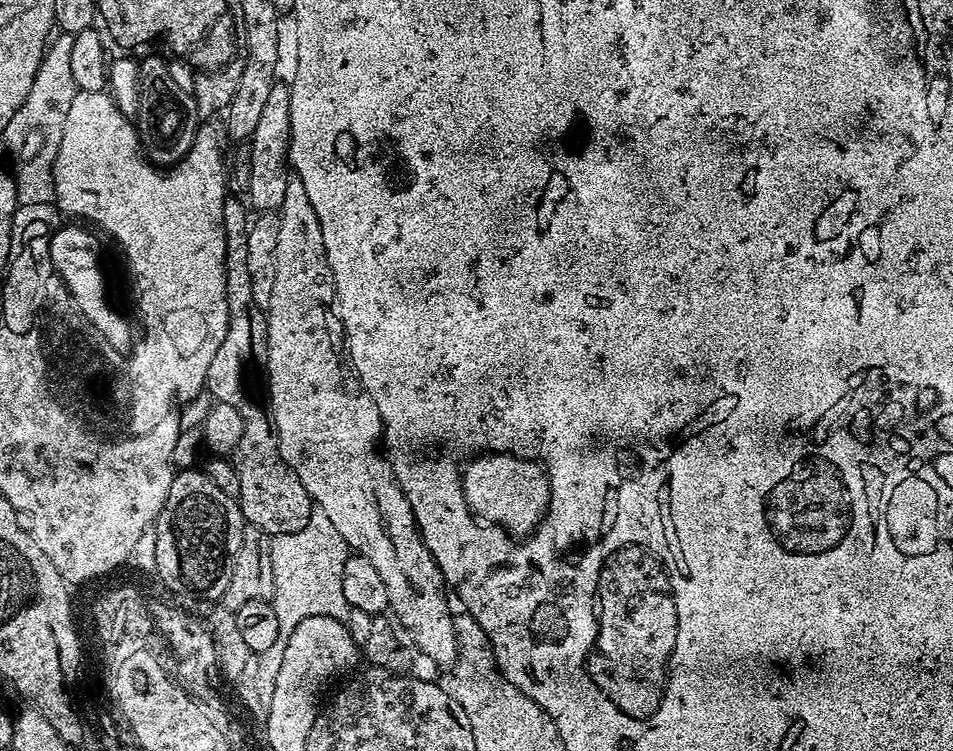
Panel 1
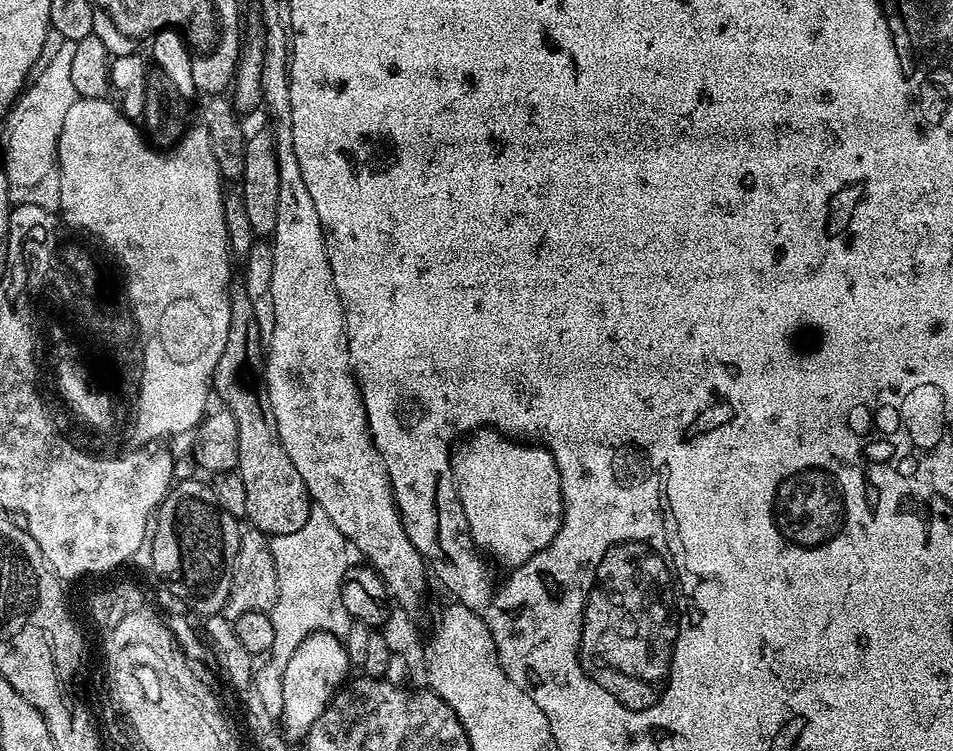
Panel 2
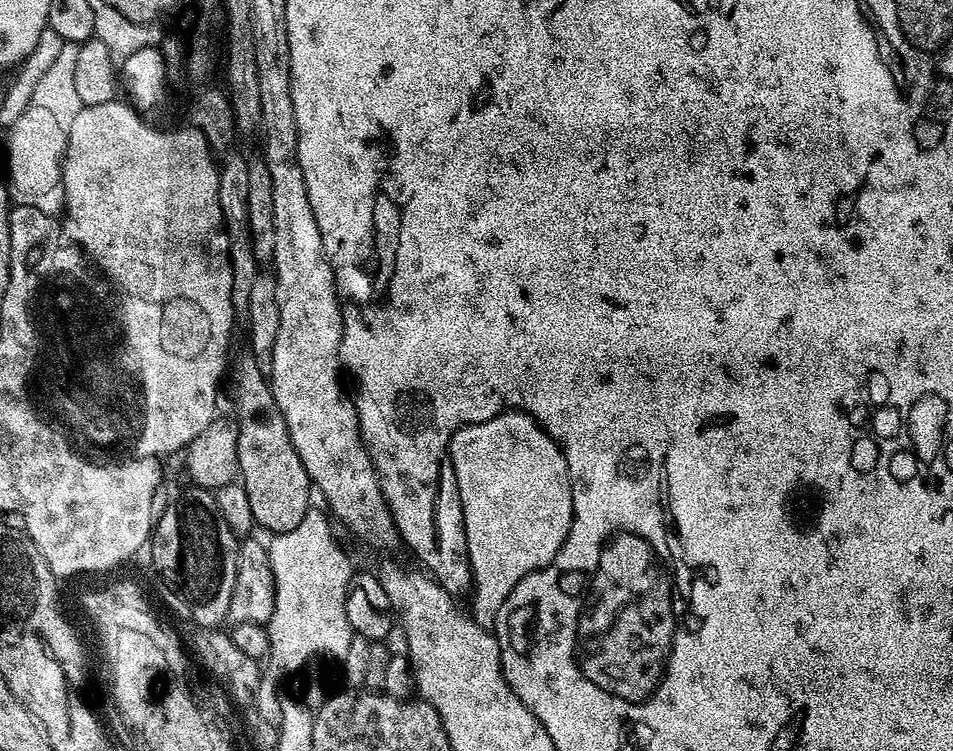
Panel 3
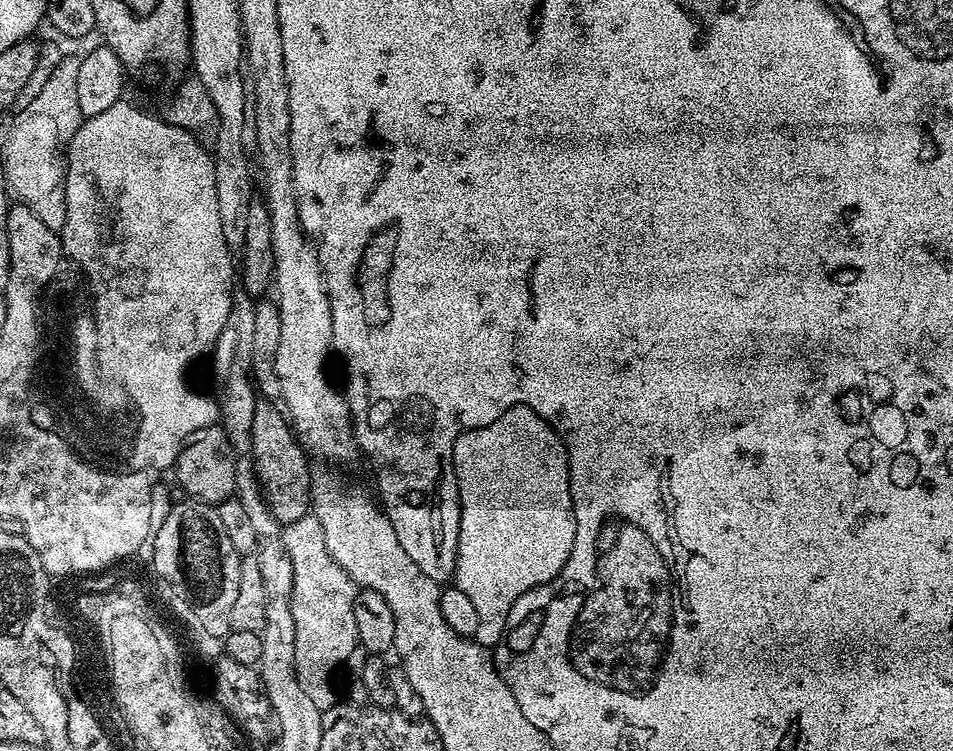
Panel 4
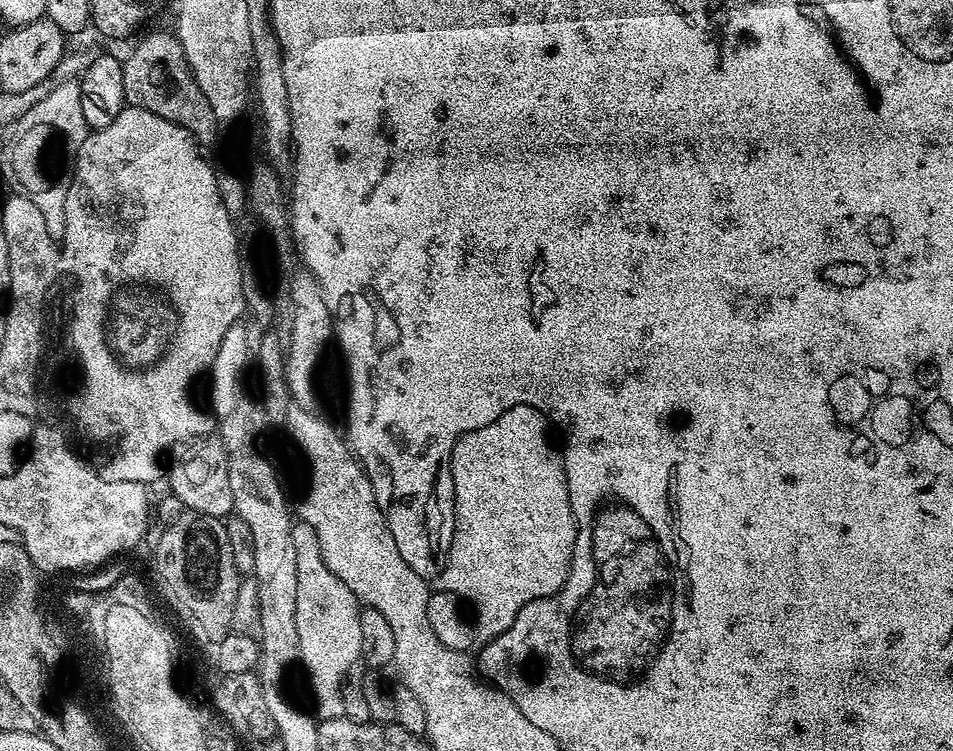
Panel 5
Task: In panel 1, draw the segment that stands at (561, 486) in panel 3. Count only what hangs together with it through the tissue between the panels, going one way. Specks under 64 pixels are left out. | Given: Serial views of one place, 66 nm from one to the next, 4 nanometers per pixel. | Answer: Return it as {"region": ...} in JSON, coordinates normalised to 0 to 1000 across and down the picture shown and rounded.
{"region":[[[504,605],[492,613],[495,614],[489,621],[486,619],[483,635],[492,683],[498,684],[505,694],[532,706],[541,716],[549,716],[561,708],[562,702],[567,699],[567,692],[575,683],[575,664],[577,663],[577,642],[570,617],[528,605]]]}

